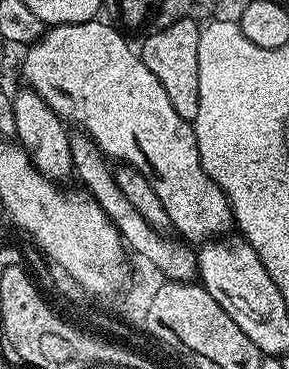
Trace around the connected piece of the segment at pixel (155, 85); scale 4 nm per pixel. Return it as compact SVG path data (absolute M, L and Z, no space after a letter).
M95 18L86 23L68 23L58 27L50 26L37 42L28 44L26 56L23 57L19 64L19 71L21 71L22 77L25 78L24 86L28 90L39 93L39 97L43 97L43 101L47 101L47 105L51 105L51 109L55 109L55 113L60 119L68 121L74 128L84 131L86 135L90 135L97 142L99 150L110 160L129 163L135 169L139 169L139 173L143 173L143 177L147 177L147 181L151 181L151 189L155 189L155 193L159 196L159 201L163 201L163 209L167 209L172 230L177 230L178 232L174 232L182 240L188 241L193 245L200 245L214 237L224 236L228 232L225 230L234 226L233 211L229 207L229 202L223 193L223 189L219 189L219 185L215 185L215 181L211 181L207 169L203 169L203 161L199 161L199 145L195 141L192 122L179 117L179 113L175 113L175 109L171 106L171 100L167 98L167 92L164 91L163 85L159 85L159 80L155 77L155 73L151 73L151 69L147 69L147 65L141 60L140 54L134 48L133 51L129 48L128 41L111 24L101 22L100 18Z

